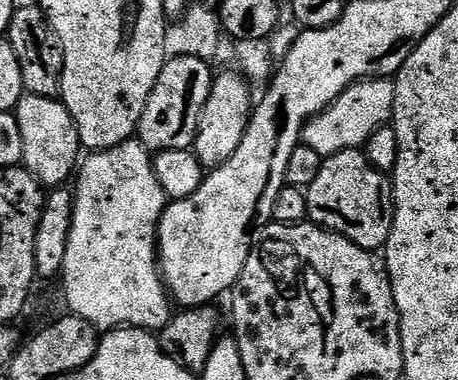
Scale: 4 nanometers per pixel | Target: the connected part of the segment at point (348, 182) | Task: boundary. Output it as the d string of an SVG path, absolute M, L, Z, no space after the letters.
M362 149L346 150L323 159L317 180L313 180L313 184L305 190L307 217L314 225L340 234L363 250L379 252L386 247L393 228L395 191L392 179L371 166L363 153Z

